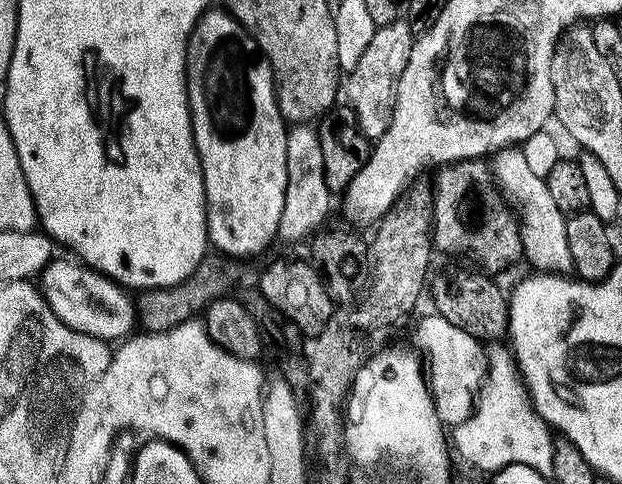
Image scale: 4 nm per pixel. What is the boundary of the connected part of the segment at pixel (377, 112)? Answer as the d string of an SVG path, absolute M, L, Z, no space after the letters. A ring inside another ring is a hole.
M397 20L377 26L370 45L366 52L362 52L362 60L346 74L346 94L348 90L347 105L351 106L356 114L356 123L369 140L375 140L390 128L392 119L392 104L396 92L396 82L406 68L406 60L410 60L414 31L406 20Z

